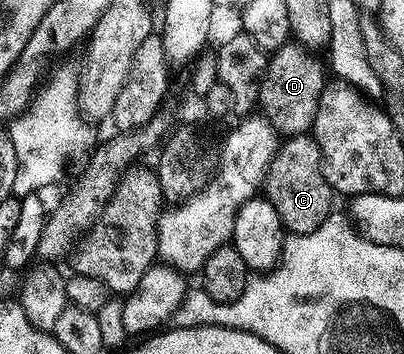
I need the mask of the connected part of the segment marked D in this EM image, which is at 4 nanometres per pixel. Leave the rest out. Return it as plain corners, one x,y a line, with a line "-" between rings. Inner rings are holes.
295,42
284,43
271,52
264,68
264,77
260,80
258,107
261,107
263,118
271,123
274,130
284,137
303,135
311,132
312,123
316,120
320,94
325,89
326,67
315,59
309,48

